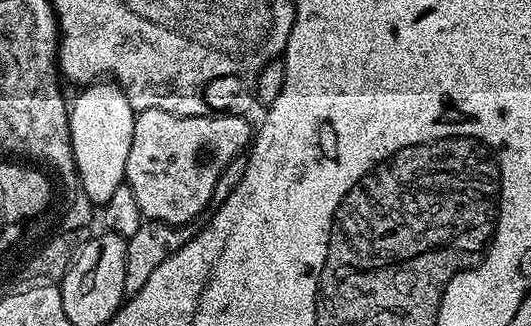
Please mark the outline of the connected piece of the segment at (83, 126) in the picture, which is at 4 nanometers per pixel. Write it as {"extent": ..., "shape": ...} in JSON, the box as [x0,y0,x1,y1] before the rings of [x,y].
{"extent":[69,81,135,183],"shape":[[[98,81],[80,88],[69,107],[69,132],[80,182],[125,183],[127,153],[135,133],[135,112],[121,88],[112,81]]]}

